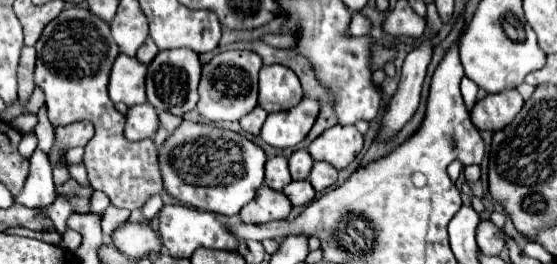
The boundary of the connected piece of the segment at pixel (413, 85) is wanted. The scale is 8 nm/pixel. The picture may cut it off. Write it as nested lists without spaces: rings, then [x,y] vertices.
[[[424,40],[416,48],[412,48],[404,60],[402,74],[400,74],[400,84],[390,100],[382,126],[380,126],[380,138],[388,138],[396,134],[416,112],[418,102],[420,102],[420,90],[422,82],[426,76],[426,68],[432,60],[432,42]]]

